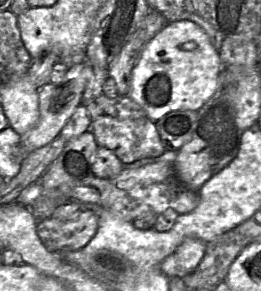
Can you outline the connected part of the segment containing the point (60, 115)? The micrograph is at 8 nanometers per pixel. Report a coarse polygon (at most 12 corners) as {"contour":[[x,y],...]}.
{"contour":[[85,59],[39,90],[40,118],[21,136],[22,161],[60,135],[91,76]]}

